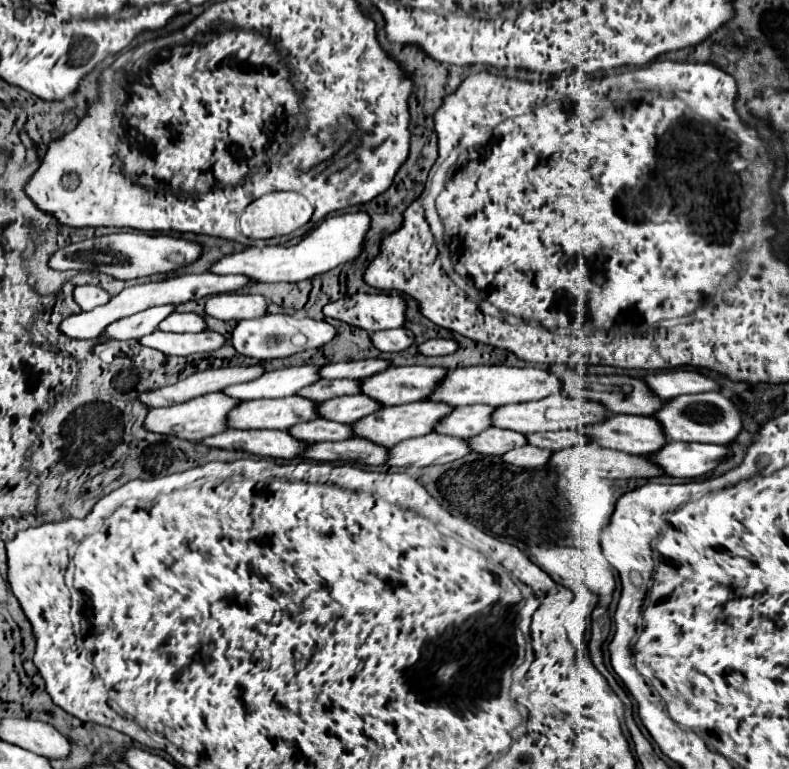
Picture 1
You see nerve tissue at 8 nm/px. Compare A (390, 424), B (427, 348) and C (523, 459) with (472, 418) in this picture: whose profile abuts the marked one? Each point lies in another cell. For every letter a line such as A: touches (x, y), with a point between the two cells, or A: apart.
A: touches (441, 419)
B: apart
C: apart

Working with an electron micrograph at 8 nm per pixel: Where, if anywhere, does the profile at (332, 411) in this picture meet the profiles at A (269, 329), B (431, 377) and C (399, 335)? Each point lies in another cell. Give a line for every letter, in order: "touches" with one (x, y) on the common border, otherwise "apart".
A: apart
B: touches (371, 398)
C: apart

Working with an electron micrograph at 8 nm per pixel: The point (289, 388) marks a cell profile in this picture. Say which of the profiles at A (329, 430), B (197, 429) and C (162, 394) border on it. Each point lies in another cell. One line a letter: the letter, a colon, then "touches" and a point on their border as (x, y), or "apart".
A: apart
B: touches (230, 396)
C: touches (244, 382)

